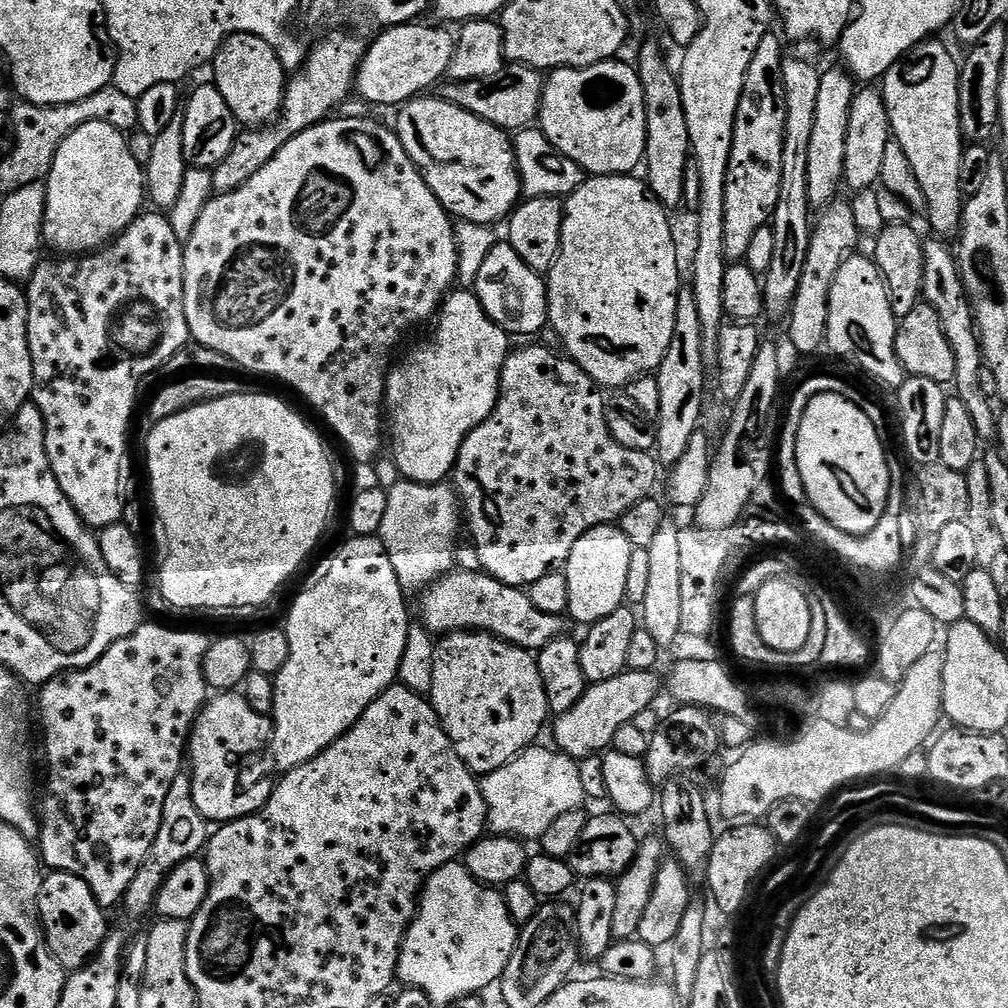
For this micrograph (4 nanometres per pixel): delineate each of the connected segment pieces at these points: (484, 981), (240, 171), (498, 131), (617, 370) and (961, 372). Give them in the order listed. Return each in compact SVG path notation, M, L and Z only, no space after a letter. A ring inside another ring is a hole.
M453 862L442 866L438 870L432 872L432 877L425 882L420 893L416 916L412 919L412 925L409 926L407 934L404 935L404 945L400 948L400 961L396 967L396 974L399 983L404 983L408 988L417 988L419 992L428 995L428 999L433 1005L448 1004L455 1005L456 1001L463 1000L465 996L474 996L483 993L483 988L488 988L497 983L503 977L506 966L510 962L512 952L516 948L518 939L518 925L510 918L510 914L506 910L506 902L504 901L503 891L489 888L486 884L479 884L470 874L470 870L462 862Z
M340 34L325 35L328 36L325 40L318 41L314 46L311 45L303 67L287 81L282 111L275 121L255 130L241 131L237 135L230 154L222 158L217 168L211 169L213 193L238 190L238 186L254 178L254 174L258 174L258 170L262 170L262 166L266 166L266 162L270 162L270 158L274 158L274 154L282 150L282 146L286 146L290 138L329 119L335 113L332 111L348 95L353 95L356 72L360 68L360 58L366 48L352 36L336 35Z
M424 94L409 100L397 112L400 113L396 116L396 124L394 123L396 136L449 216L465 224L489 226L499 225L500 219L503 221L511 217L514 209L521 203L522 189L520 171L516 168L514 144L505 129L494 126L465 108L432 94Z
M629 174L626 176L592 176L591 178L585 179L583 184L578 186L578 190L574 190L572 195L567 197L563 201L564 205L564 221L562 222L562 238L560 239L560 253L556 255L556 261L552 263L552 268L546 274L546 283L548 286L548 324L550 328L556 331L558 339L564 343L563 351L566 353L569 360L574 361L583 372L586 373L592 380L596 381L597 385L601 389L612 388L608 390L620 390L625 386L637 380L639 376L646 376L657 371L660 363L662 362L666 350L670 346L670 342L674 338L674 322L676 321L676 311L678 310L678 298L680 297L680 290L682 287L682 281L679 278L677 261L674 254L674 242L671 241L671 222L669 213L666 211L664 205L657 200L649 189L646 187L643 179L635 180L635 175Z
M929 239L924 245L924 265L922 266L922 300L931 306L934 314L938 316L942 324L942 330L950 342L950 350L954 352L955 378L954 389L956 388L957 399L970 411L970 416L974 421L976 432L982 442L993 441L996 437L997 415L992 410L991 401L982 394L979 382L979 370L983 367L983 357L980 355L980 344L976 341L976 325L972 322L972 308L968 305L968 293L964 291L964 284L960 281L960 268L956 264L956 257L951 247L947 248L947 243L939 239Z

